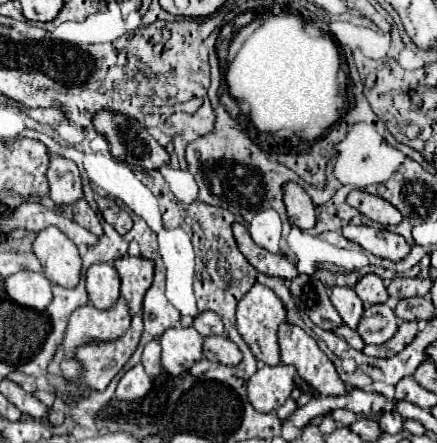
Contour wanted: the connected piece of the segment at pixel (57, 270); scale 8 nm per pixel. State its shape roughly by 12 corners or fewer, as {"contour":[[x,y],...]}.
{"contour":[[58,228],[36,234],[34,254],[58,286],[80,282],[82,258]]}

